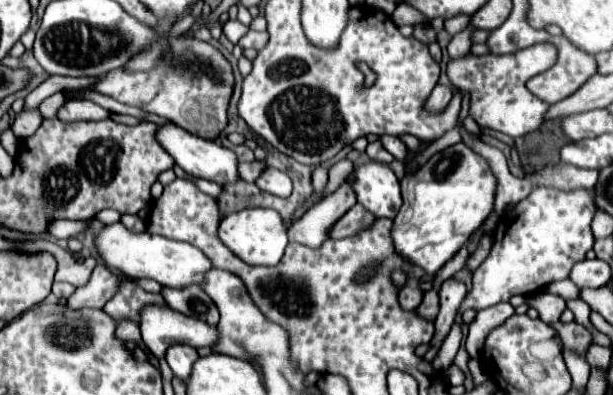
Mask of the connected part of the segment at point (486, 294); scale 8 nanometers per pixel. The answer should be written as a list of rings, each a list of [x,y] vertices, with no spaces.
[[[538,187],[534,189],[526,199],[522,199],[512,211],[508,211],[496,231],[494,231],[494,245],[490,255],[484,259],[484,263],[474,271],[472,275],[472,289],[468,291],[466,299],[460,305],[460,311],[466,309],[486,309],[500,301],[508,301],[512,295],[532,295],[540,291],[542,287],[548,287],[554,281],[568,279],[570,269],[586,259],[586,253],[594,245],[594,237],[590,231],[590,223],[594,217],[594,191],[558,191],[550,187]]]

